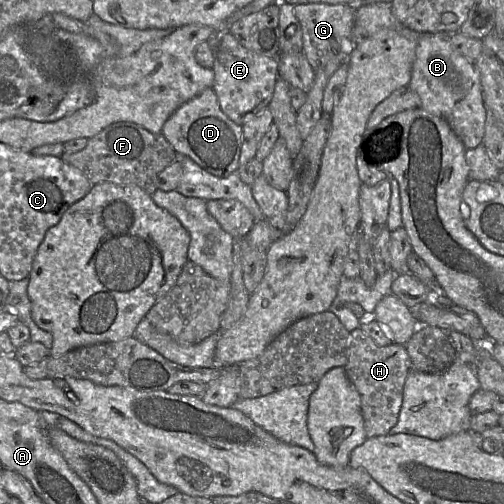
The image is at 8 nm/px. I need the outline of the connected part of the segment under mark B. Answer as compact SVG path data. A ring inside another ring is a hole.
M421 33L416 46L411 79L407 85L420 98L420 109L444 119L466 149L482 145L486 107L480 75L475 64L456 52L450 43L452 33Z

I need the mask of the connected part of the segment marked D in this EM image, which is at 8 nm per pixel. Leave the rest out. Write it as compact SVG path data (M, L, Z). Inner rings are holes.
M212 88L181 105L165 122L162 134L178 155L190 157L200 167L218 177L227 177L240 166L242 125L230 120L221 109Z

